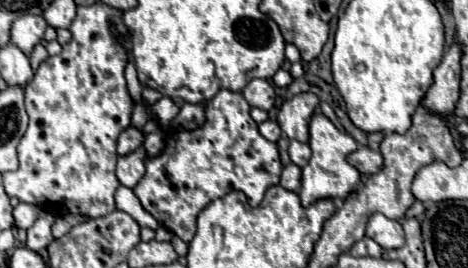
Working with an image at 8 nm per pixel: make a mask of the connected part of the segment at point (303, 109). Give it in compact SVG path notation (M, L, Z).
M301 93L301 95L295 95L293 99L287 99L277 113L277 123L281 131L289 139L307 143L309 119L315 113L317 105L319 105L319 99L313 93Z

